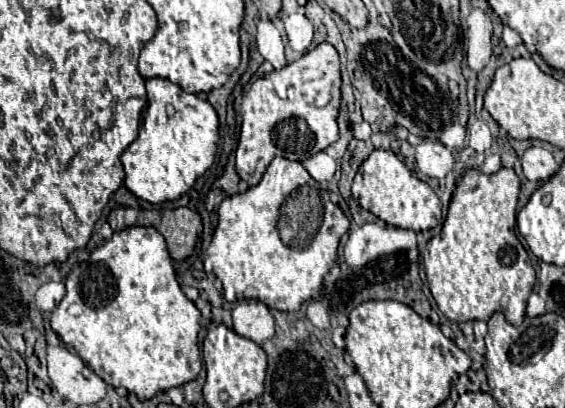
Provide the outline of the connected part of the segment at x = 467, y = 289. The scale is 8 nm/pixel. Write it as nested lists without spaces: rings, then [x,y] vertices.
[[[501,167],[493,175],[469,169],[459,181],[455,195],[451,197],[449,213],[440,234],[428,242],[430,256],[424,263],[429,291],[435,297],[439,311],[447,319],[455,323],[489,321],[489,317],[495,311],[501,311],[511,325],[519,325],[525,319],[527,297],[535,285],[535,269],[515,233],[517,197],[519,197],[519,177],[515,175],[513,169]]]

